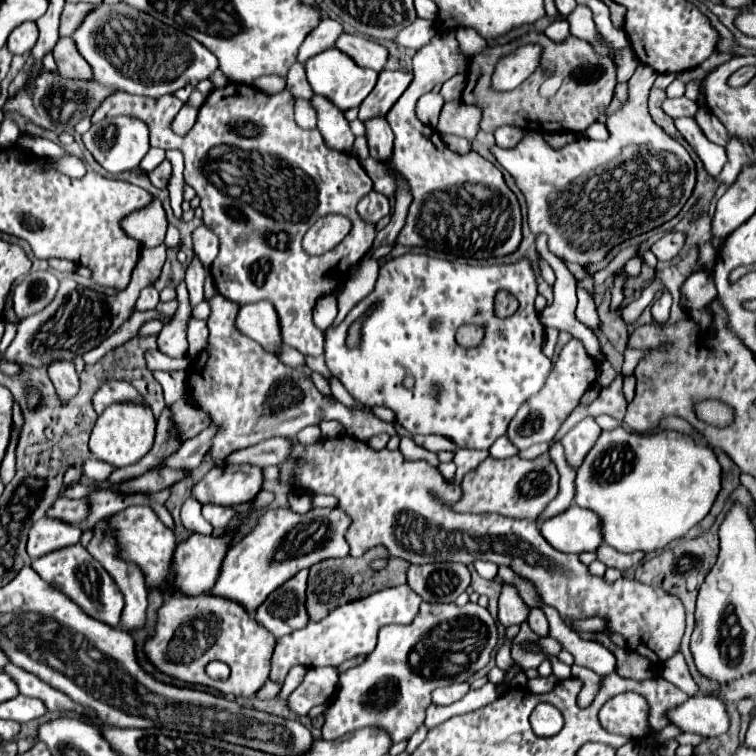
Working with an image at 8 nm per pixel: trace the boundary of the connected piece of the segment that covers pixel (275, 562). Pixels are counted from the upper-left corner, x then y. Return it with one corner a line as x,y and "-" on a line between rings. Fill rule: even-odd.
268,508
260,516
256,528
228,550
218,582
208,594
238,602
252,614
270,592
292,578
298,570
310,568
326,558
348,556
348,544
344,540
348,526
350,518
338,508
316,508
306,514
296,514
290,508

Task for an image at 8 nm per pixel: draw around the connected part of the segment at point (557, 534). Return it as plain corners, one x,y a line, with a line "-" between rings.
570,506
566,512
540,522
540,532
564,554
580,554
580,552
596,552
602,542
600,520
594,512
578,506

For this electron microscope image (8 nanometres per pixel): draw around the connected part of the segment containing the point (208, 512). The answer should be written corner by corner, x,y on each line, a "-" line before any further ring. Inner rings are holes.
206,504
202,506
202,516
214,526
214,528
224,528
228,520
234,518
234,508
228,506
216,506
216,504

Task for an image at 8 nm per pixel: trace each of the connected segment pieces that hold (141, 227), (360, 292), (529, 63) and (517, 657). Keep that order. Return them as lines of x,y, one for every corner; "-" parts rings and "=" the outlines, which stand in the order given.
152,198
146,204
146,210
134,210
130,216
122,218
122,228
144,248
154,248
162,244
166,226
166,214
158,198
=
366,256
360,262
360,272
346,282
346,288
338,296
338,308
340,310
338,310
338,316
336,316
336,320
333,322
334,326
338,326
344,320
348,310
354,304
358,304
358,300
362,300
364,296
368,296
374,290
376,278
378,278
378,262
374,258
=
526,44
516,52
512,52
510,56
504,56
496,66
496,72
492,76
492,86
496,90
512,90
518,84
522,84
536,70
540,52
542,52
540,46
=
519,645
512,647
511,656
514,662
517,663
522,670
537,669
545,659
543,654
524,652

